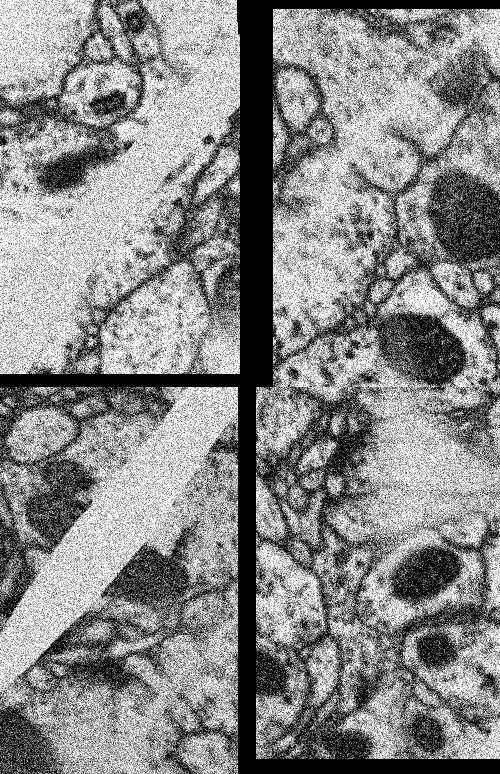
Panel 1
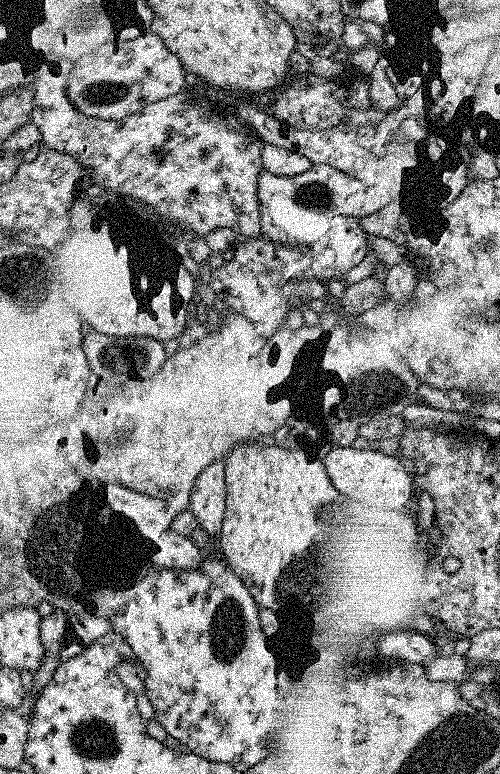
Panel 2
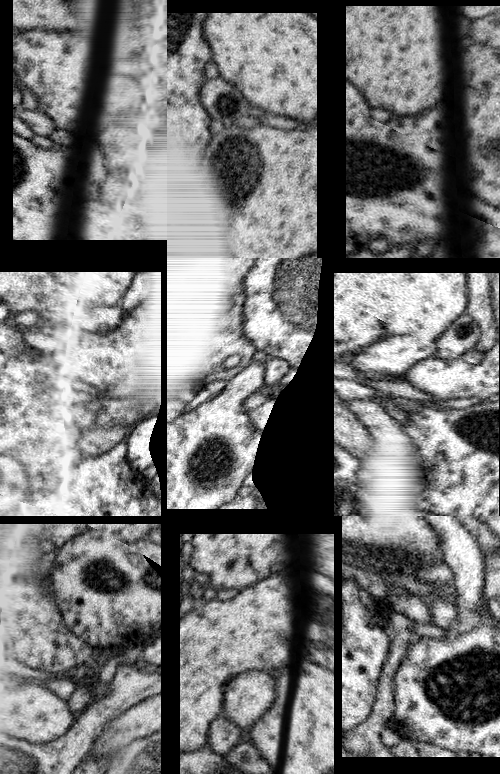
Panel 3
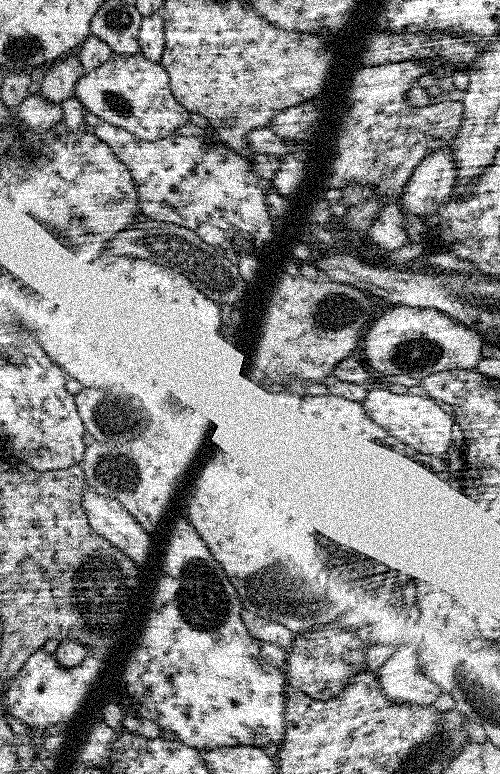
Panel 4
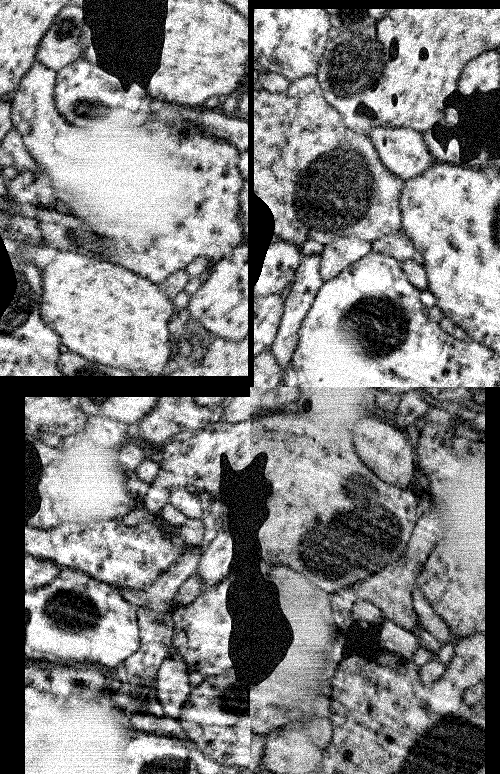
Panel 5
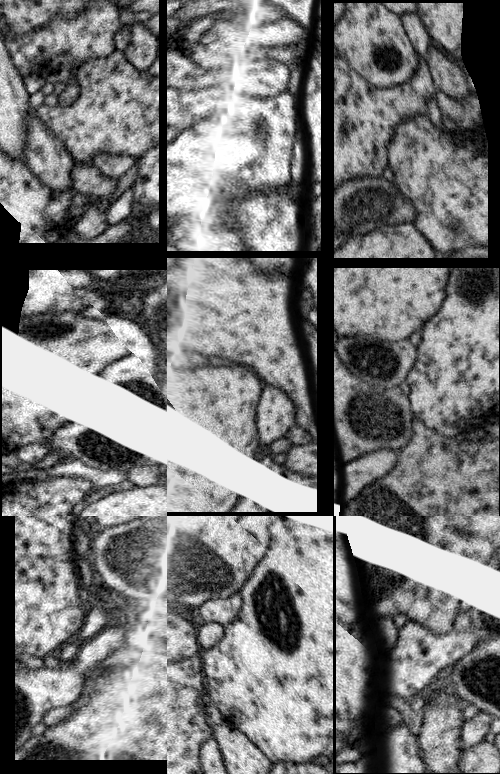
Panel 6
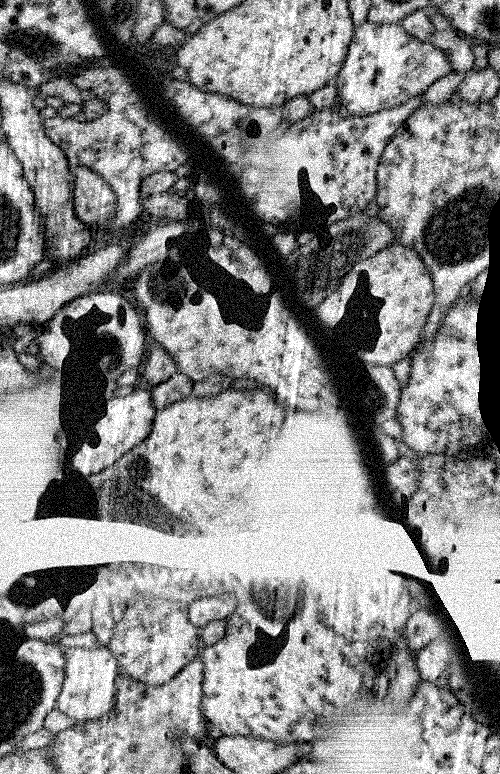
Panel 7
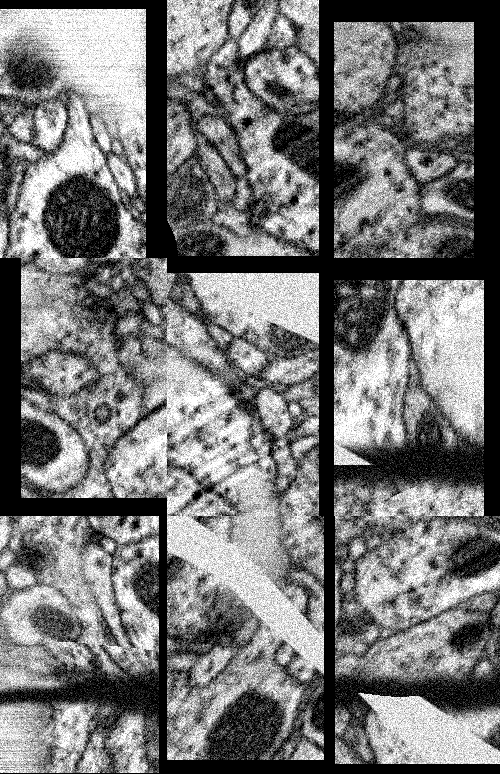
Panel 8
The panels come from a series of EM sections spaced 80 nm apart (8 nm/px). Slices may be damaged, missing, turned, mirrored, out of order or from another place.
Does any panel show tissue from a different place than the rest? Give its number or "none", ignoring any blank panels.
none

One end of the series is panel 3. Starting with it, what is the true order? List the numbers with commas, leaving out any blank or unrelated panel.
3, 8, 1, 5, 2, 6, 4, 7

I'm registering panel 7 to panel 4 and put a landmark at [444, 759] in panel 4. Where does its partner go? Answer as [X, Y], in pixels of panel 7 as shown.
[47, 773]

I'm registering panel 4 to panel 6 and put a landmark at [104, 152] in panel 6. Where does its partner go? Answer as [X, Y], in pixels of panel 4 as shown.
[377, 169]

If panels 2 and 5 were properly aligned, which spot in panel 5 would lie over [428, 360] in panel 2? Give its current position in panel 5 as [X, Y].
[217, 744]

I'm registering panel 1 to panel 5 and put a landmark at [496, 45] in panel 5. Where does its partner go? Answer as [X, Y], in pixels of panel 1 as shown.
[284, 63]

